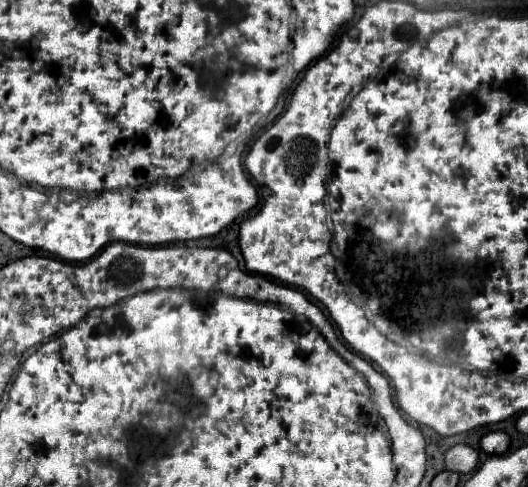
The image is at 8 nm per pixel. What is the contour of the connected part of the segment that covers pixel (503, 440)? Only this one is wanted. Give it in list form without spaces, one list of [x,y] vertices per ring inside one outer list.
[[[492,431],[480,439],[480,447],[490,455],[504,455],[510,447],[510,437],[504,431]]]

